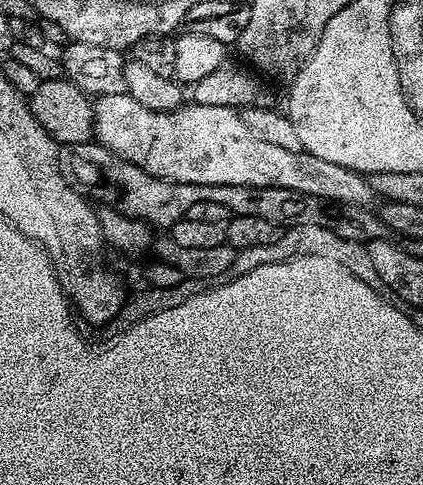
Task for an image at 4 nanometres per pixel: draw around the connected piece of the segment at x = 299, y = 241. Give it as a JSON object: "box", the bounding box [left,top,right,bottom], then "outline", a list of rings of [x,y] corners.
{"box":[228,224,386,293],"outline":[[[294,224],[286,227],[278,235],[277,239],[271,241],[270,244],[251,246],[250,248],[238,250],[235,254],[235,262],[231,262],[231,270],[228,275],[235,277],[251,274],[251,270],[255,270],[259,266],[279,264],[282,260],[294,260],[297,256],[307,256],[312,253],[315,256],[331,258],[331,262],[339,262],[345,265],[346,268],[356,272],[357,277],[363,282],[367,282],[367,286],[371,286],[376,292],[384,293],[386,286],[383,278],[379,278],[379,274],[375,274],[375,266],[369,264],[368,255],[364,251],[357,252],[357,247],[359,247],[358,241],[351,240],[347,236],[335,234],[323,226],[299,226]]]}

